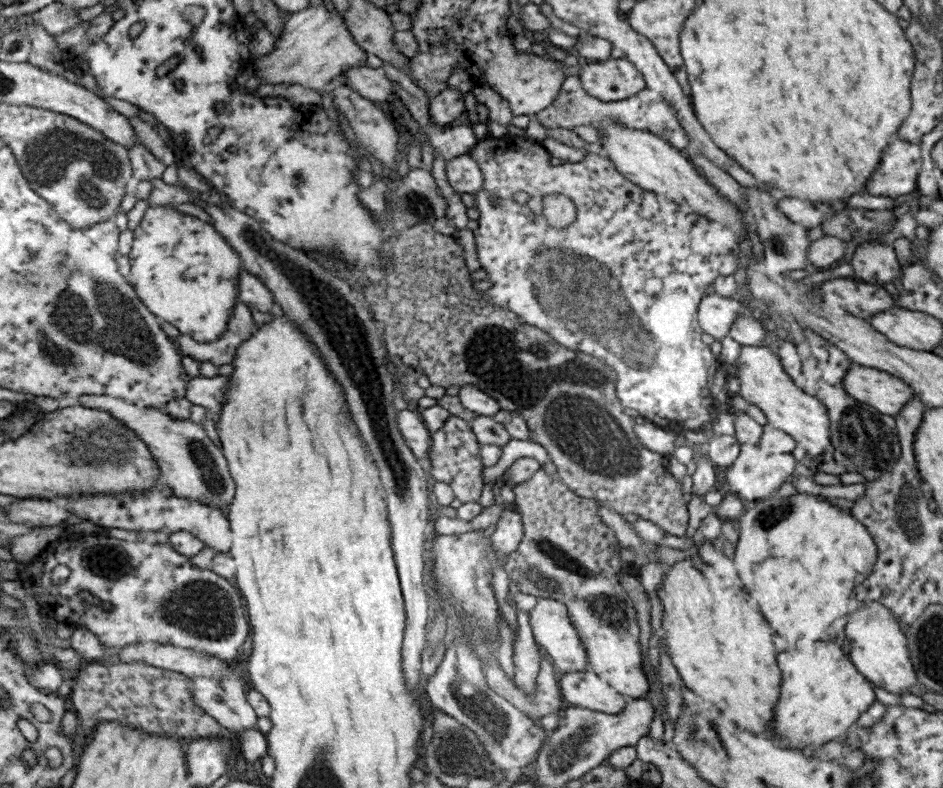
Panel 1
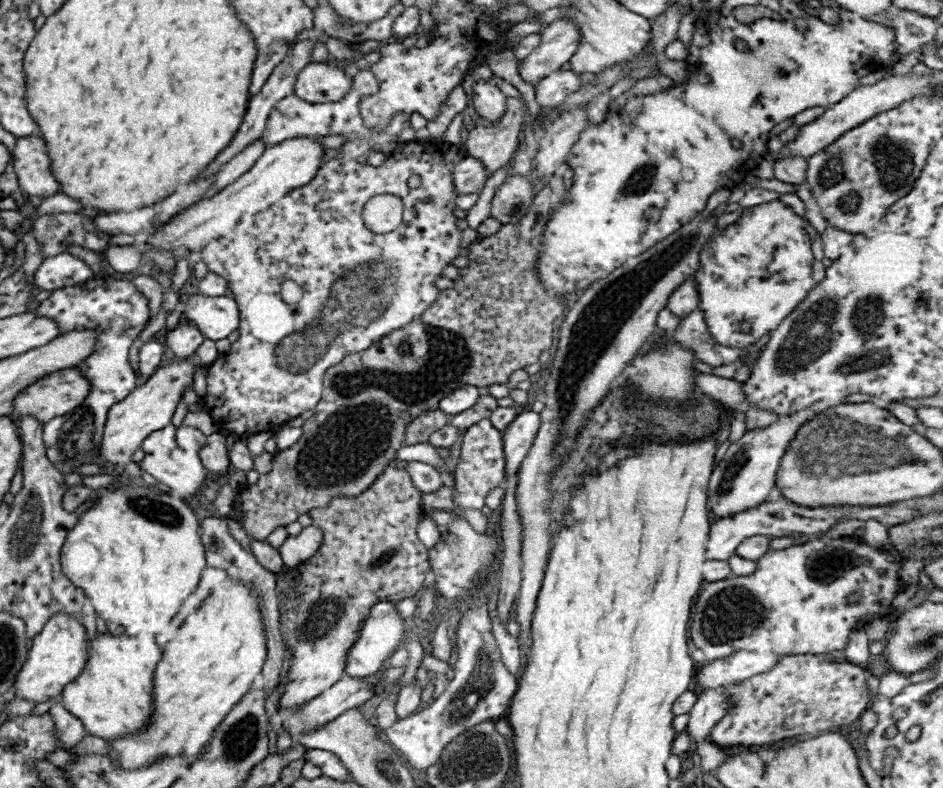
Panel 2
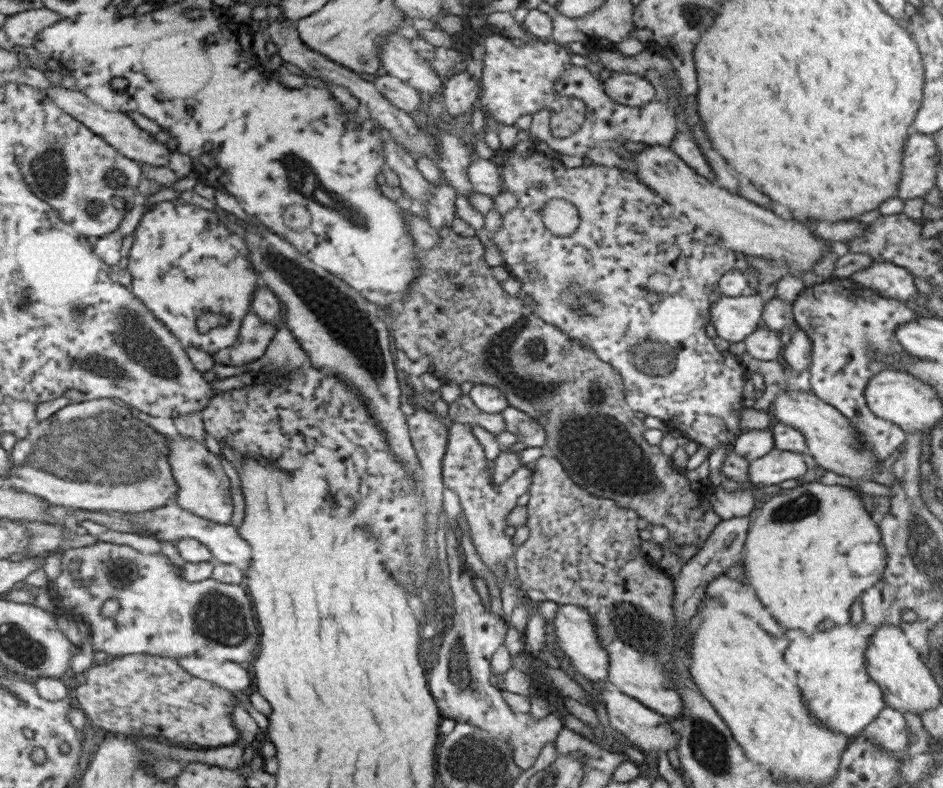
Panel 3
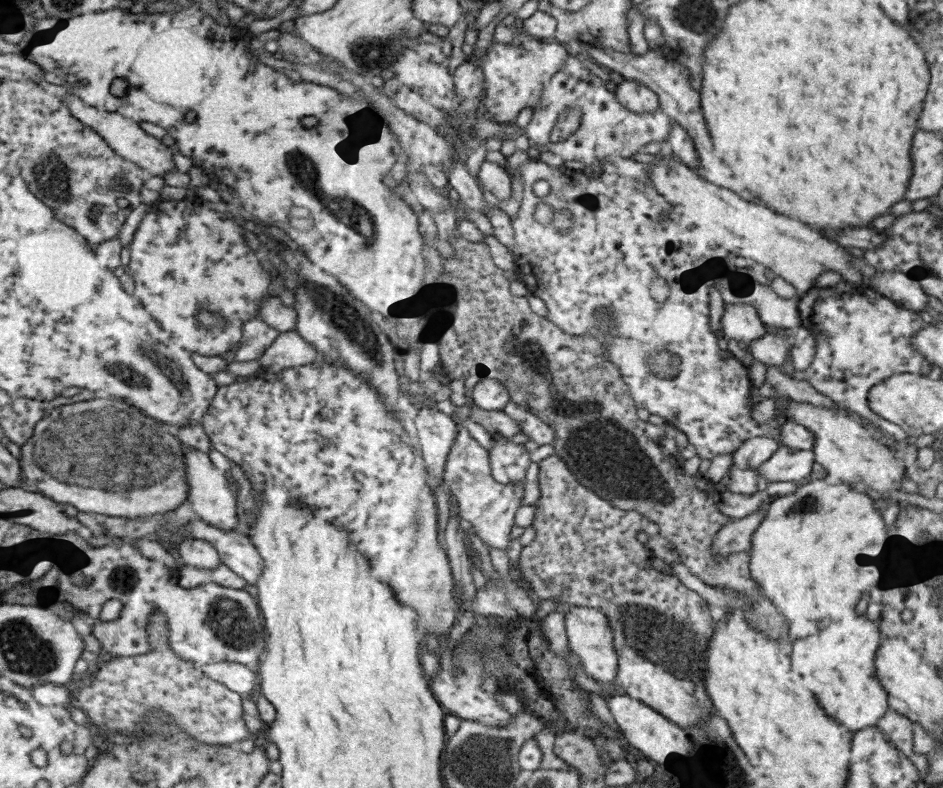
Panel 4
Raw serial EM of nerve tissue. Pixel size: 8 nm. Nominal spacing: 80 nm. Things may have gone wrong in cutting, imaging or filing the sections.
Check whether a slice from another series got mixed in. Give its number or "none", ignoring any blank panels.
none

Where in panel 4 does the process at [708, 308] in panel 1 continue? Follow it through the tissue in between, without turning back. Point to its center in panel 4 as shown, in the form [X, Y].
[740, 322]

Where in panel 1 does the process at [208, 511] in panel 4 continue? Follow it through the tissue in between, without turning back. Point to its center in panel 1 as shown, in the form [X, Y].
[194, 467]

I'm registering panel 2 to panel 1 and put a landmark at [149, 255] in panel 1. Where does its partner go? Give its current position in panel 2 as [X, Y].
[793, 255]

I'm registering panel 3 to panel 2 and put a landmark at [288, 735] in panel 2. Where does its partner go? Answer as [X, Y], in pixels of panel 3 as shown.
[654, 735]

